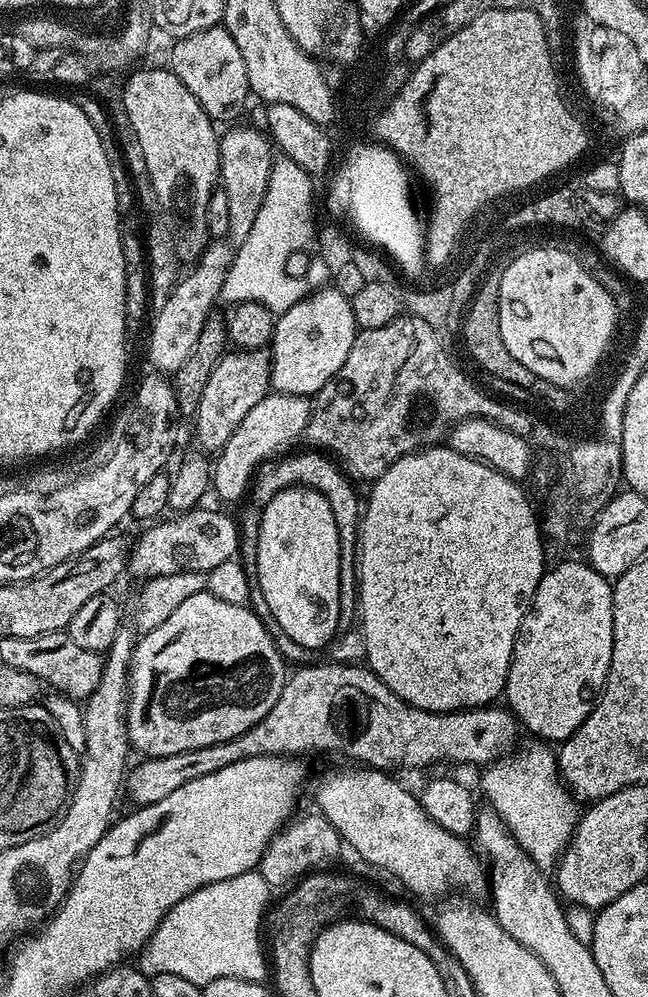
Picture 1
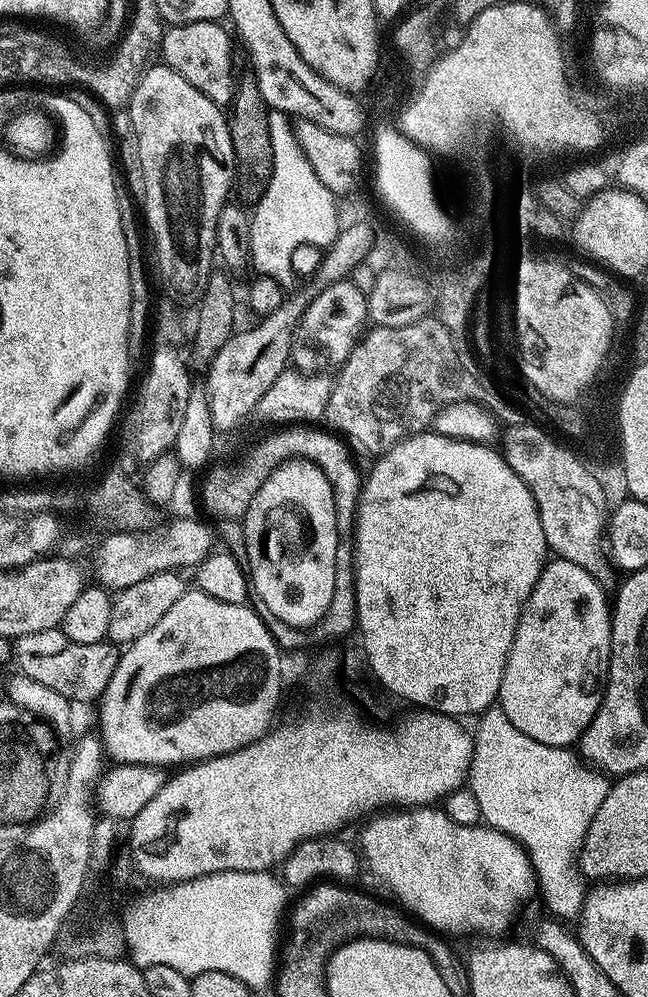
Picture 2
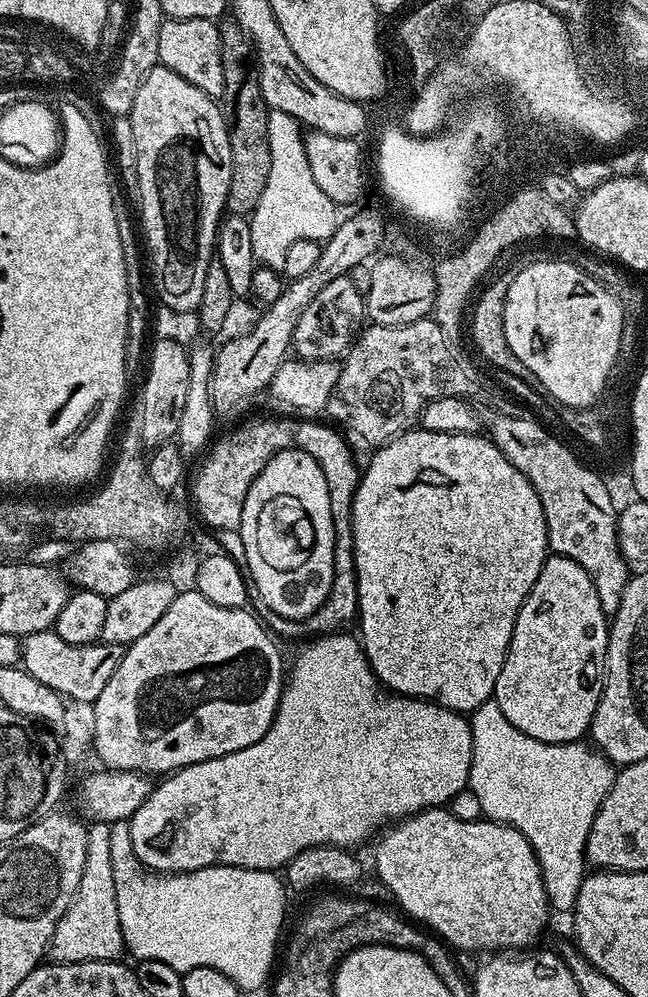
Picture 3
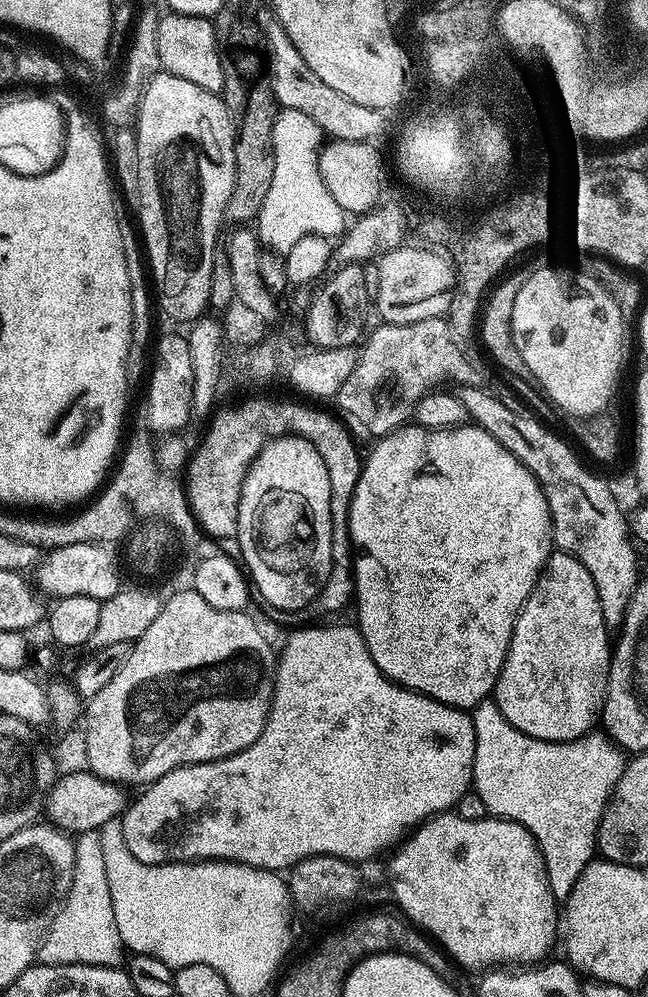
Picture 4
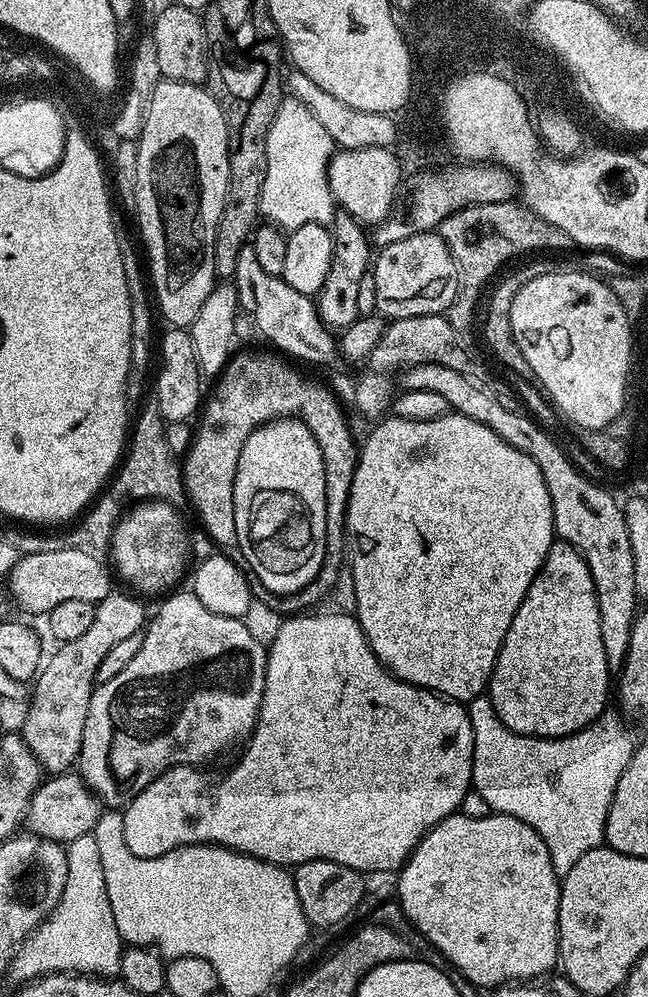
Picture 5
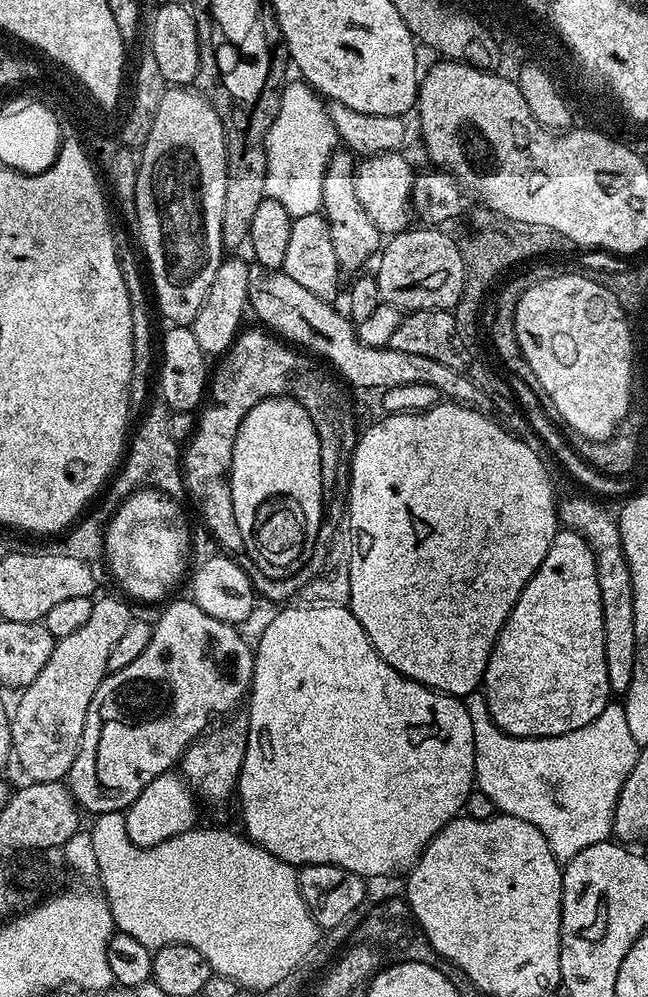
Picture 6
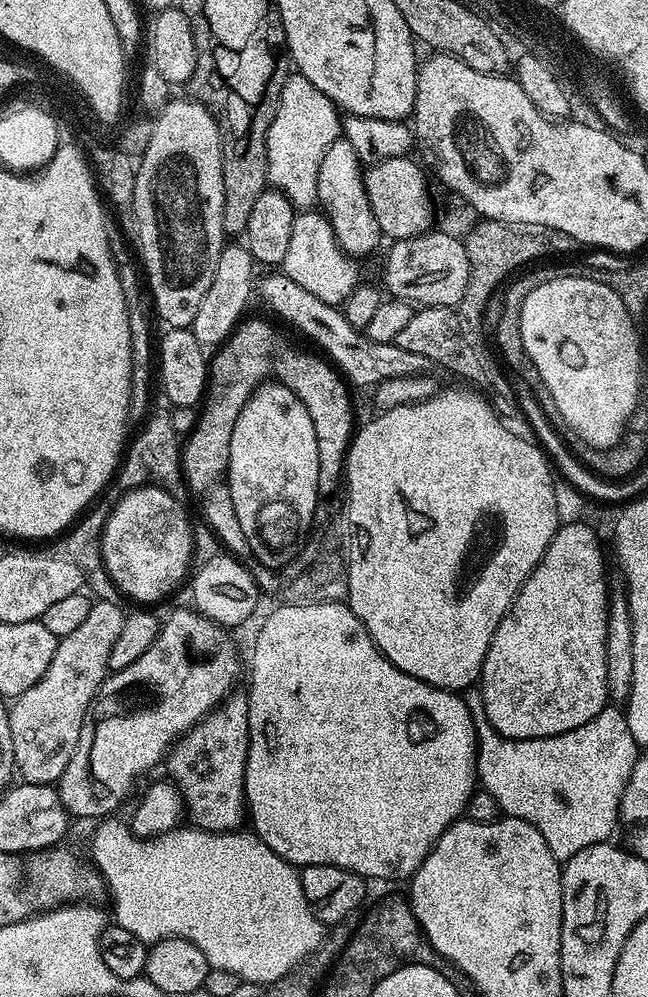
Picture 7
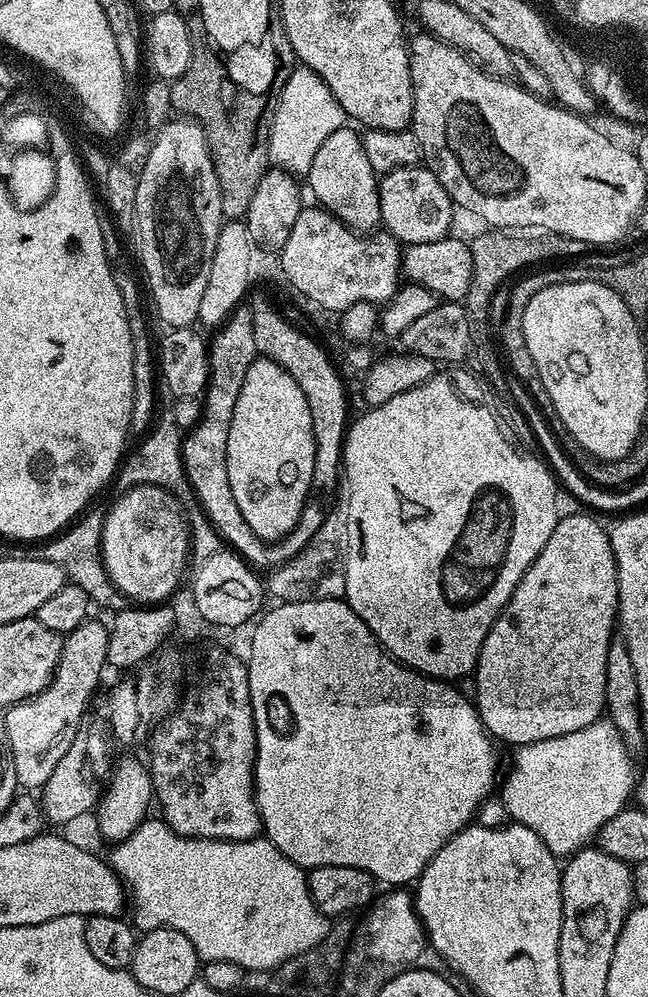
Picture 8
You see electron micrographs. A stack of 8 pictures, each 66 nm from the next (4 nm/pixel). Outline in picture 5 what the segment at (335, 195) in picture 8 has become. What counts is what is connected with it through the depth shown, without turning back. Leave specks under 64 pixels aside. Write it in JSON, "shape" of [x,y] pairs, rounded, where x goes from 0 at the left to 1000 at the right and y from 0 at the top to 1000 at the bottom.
{"shape":[[[525,211],[517,214],[509,225],[512,234],[512,266],[503,275],[503,283],[491,294],[494,321],[508,331],[539,329],[556,317],[552,311],[552,287],[557,286],[559,275],[571,270],[577,261],[577,249],[571,244],[569,234],[554,221]]]}

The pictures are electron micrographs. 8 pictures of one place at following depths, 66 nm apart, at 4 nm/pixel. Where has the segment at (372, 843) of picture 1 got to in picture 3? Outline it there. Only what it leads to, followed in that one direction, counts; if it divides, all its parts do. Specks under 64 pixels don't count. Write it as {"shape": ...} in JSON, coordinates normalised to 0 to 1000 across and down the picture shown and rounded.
{"shape":[[[681,808],[616,823],[600,829],[585,843],[579,878],[597,889],[605,899],[611,898],[613,905],[619,907],[616,910],[637,924],[659,929],[699,952],[753,955],[747,957],[815,953],[838,937],[846,927],[849,908],[836,885],[833,866],[818,845],[812,845],[809,838],[785,826],[767,826],[752,820],[713,824],[696,812]]]}

